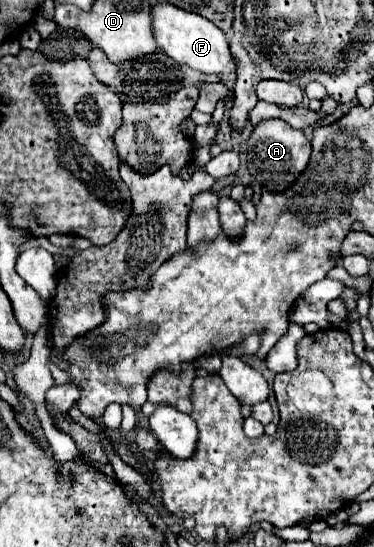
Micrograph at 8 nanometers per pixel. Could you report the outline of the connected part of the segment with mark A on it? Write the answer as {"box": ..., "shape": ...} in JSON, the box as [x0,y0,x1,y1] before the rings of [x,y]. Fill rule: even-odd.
{"box":[247,118,311,192],"shape":[[[273,118],[263,120],[259,126],[255,126],[251,138],[249,138],[249,152],[247,152],[247,168],[251,176],[269,192],[285,192],[297,176],[305,170],[311,156],[311,142],[305,136],[303,130],[291,128],[285,120]]]}

